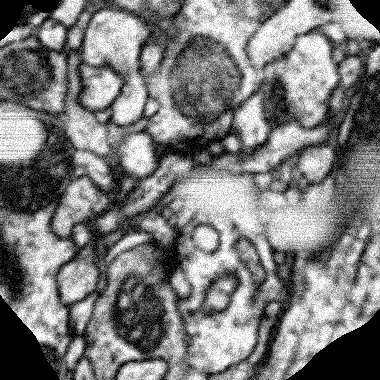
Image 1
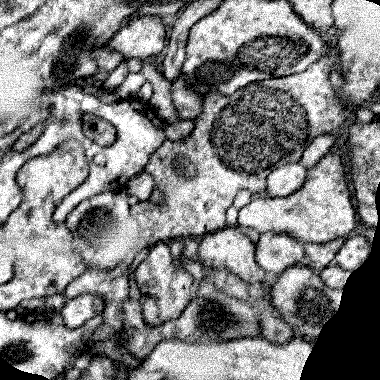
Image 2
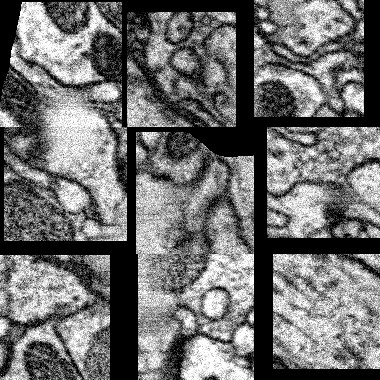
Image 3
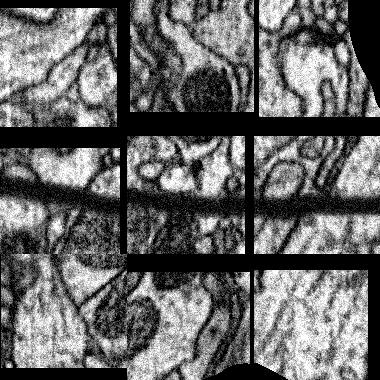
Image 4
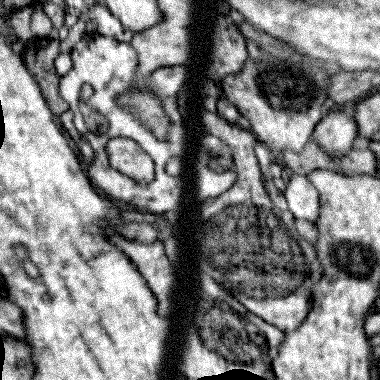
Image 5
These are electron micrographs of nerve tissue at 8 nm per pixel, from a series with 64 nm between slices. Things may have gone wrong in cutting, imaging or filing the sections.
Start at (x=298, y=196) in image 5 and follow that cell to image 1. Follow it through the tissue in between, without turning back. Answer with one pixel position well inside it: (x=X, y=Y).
(x=150, y=59)

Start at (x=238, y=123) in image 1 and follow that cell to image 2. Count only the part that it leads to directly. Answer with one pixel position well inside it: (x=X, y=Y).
(x=187, y=100)

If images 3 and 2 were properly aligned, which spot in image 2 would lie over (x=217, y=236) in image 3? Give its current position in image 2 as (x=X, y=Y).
(x=214, y=311)

